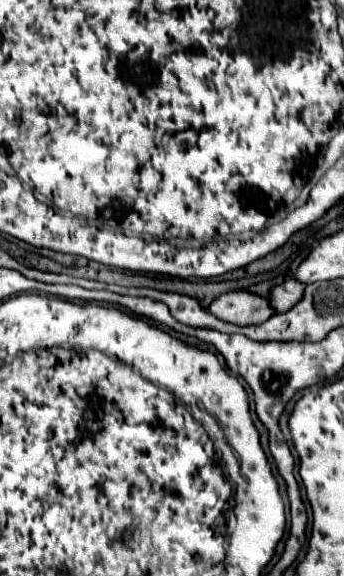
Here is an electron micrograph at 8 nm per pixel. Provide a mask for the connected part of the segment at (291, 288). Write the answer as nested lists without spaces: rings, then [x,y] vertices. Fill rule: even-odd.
[[[296,279],[274,285],[268,291],[268,303],[272,305],[274,313],[286,313],[288,309],[292,309],[292,305],[296,305],[296,301],[300,301],[300,297],[304,295],[304,287],[306,285],[300,285]]]

